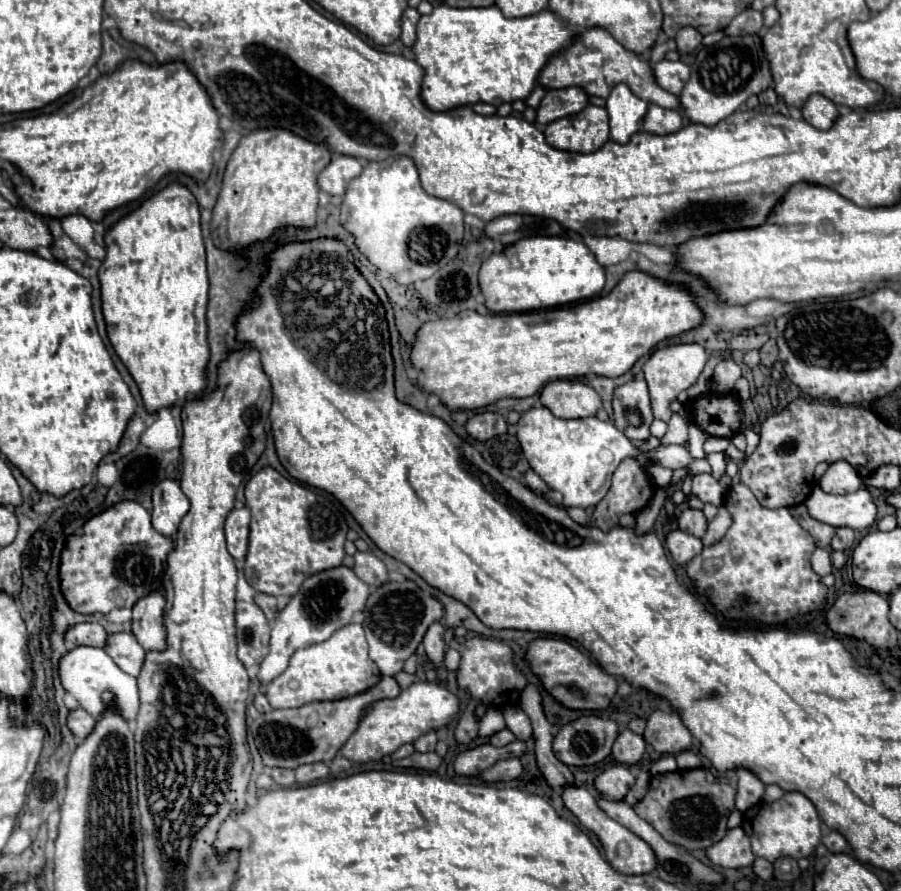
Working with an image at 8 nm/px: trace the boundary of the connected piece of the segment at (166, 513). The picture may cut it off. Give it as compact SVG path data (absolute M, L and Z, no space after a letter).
M166 479L154 487L152 493L154 509L152 509L152 525L166 537L176 535L182 517L188 513L190 501L182 493L178 481Z

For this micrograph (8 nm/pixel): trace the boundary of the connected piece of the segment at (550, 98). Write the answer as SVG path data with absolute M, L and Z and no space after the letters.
M568 87L568 89L550 89L546 97L542 99L538 107L538 123L546 125L550 121L556 121L564 115L574 115L576 111L582 111L588 105L590 97L580 87Z

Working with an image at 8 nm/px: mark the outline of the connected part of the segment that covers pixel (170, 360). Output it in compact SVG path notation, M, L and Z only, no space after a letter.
M170 183L148 197L138 209L116 221L106 231L104 243L106 259L102 261L98 277L102 283L102 311L108 337L116 355L140 387L146 409L156 413L162 407L184 403L188 395L202 395L210 351L206 341L208 277L198 201L186 185Z

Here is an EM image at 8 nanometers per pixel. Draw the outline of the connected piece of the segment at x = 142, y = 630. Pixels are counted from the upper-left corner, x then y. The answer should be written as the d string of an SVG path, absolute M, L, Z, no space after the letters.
M160 591L142 597L134 605L132 633L146 651L164 651L166 647L164 609L166 609L166 599Z

